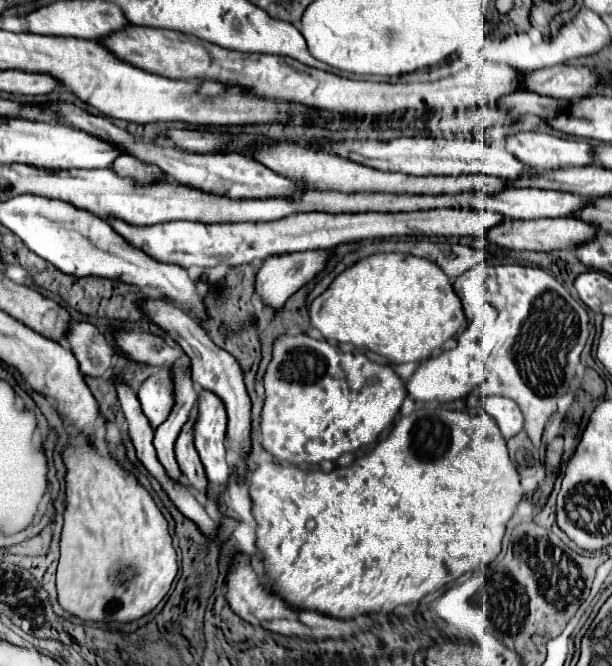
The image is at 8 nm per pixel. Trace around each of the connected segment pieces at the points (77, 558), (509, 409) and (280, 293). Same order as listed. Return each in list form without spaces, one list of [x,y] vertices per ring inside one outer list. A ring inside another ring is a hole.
[[[73,434],[65,446],[65,450],[61,452],[61,458],[63,458],[63,464],[67,468],[67,474],[65,474],[65,512],[63,512],[63,518],[65,518],[65,524],[63,524],[63,530],[61,530],[61,560],[59,560],[59,566],[57,566],[57,592],[59,592],[59,604],[71,612],[71,614],[77,614],[79,618],[83,620],[95,620],[95,622],[111,622],[111,620],[119,620],[119,622],[131,622],[135,618],[141,618],[143,614],[147,614],[149,610],[153,610],[161,600],[163,596],[169,592],[175,576],[177,576],[177,552],[173,548],[173,540],[171,540],[171,534],[169,534],[169,524],[165,520],[165,516],[161,514],[159,506],[155,504],[153,496],[149,494],[147,488],[141,486],[141,482],[135,478],[133,472],[125,470],[119,460],[115,456],[109,456],[109,454],[103,454],[89,438],[83,438],[79,434]],[[121,560],[121,566],[135,566],[135,582],[131,582],[131,586],[115,586],[115,596],[111,596],[111,566]]]
[[[487,396],[483,400],[485,412],[497,422],[503,438],[513,438],[523,428],[523,414],[519,406],[505,396]]]
[[[307,250],[307,252],[295,252],[295,254],[275,254],[267,258],[263,268],[257,272],[255,292],[265,300],[265,306],[281,308],[291,294],[295,294],[301,286],[311,282],[317,274],[321,274],[327,268],[331,254],[333,250]]]

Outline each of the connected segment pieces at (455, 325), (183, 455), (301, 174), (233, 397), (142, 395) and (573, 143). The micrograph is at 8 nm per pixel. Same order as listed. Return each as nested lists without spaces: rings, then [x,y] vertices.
[[[375,254],[347,268],[333,280],[331,288],[311,304],[309,316],[311,326],[321,330],[325,340],[367,348],[393,364],[429,360],[433,356],[433,350],[455,338],[465,322],[461,300],[455,294],[447,274],[437,264],[407,254]]]
[[[191,414],[191,418],[185,422],[185,426],[181,428],[181,434],[175,442],[175,456],[177,462],[189,482],[189,486],[197,488],[197,490],[205,490],[207,488],[207,478],[205,478],[205,470],[201,466],[201,460],[197,456],[195,444],[193,444],[193,432],[195,432],[195,414]]]
[[[277,144],[269,150],[259,150],[255,154],[245,152],[247,156],[265,162],[267,168],[297,180],[297,182],[307,182],[311,190],[339,190],[339,192],[409,192],[409,194],[457,194],[465,190],[479,190],[485,194],[499,192],[507,186],[507,180],[495,178],[495,176],[459,176],[459,178],[415,178],[407,174],[397,174],[397,172],[381,172],[381,170],[371,170],[367,166],[359,166],[347,158],[339,158],[327,152],[315,152],[311,148],[303,148],[299,144]]]
[[[149,300],[149,302],[143,302],[143,310],[147,312],[149,320],[153,320],[157,326],[161,326],[171,336],[171,340],[175,340],[179,346],[183,346],[185,354],[191,358],[193,382],[197,382],[203,390],[215,392],[223,400],[227,418],[229,418],[227,434],[233,440],[235,452],[239,456],[245,456],[249,452],[249,444],[251,444],[251,438],[249,438],[251,400],[247,396],[247,390],[243,384],[243,372],[241,372],[237,360],[229,352],[225,352],[223,348],[213,344],[211,338],[207,336],[207,332],[199,326],[199,322],[195,322],[195,318],[191,318],[185,310],[177,308],[175,304],[163,302],[163,300]]]
[[[161,368],[157,374],[149,376],[137,394],[143,414],[149,418],[151,426],[157,428],[163,424],[175,406],[175,376],[171,368]]]
[[[519,132],[503,140],[503,148],[535,170],[593,164],[591,144],[581,138],[557,138],[539,132]]]

